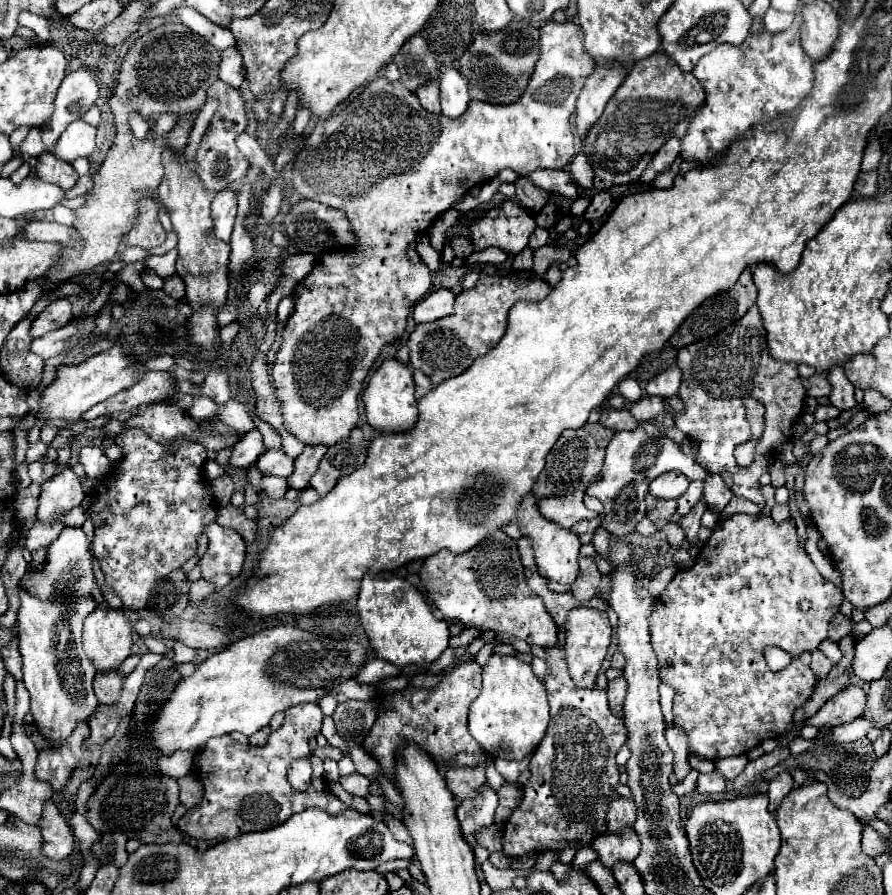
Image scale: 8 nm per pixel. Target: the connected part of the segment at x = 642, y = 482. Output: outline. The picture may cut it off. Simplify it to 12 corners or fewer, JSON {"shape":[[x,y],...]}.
{"shape":[[652,421],[618,431],[588,495],[626,537],[646,515],[652,479],[706,471]]}

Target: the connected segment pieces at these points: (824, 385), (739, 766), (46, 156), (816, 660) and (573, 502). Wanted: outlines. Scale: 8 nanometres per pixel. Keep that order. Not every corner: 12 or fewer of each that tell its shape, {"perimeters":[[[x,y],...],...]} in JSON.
{"perimeters":[[[818,373],[804,383],[808,395],[828,397],[832,385]],[[748,757],[716,759],[716,771],[726,779],[744,771]],[[48,151],[38,157],[42,181],[62,189],[76,185],[74,167]],[[812,651],[812,671],[824,679],[833,664],[820,651]],[[582,495],[540,499],[544,519],[570,529],[580,519],[596,519]]]}

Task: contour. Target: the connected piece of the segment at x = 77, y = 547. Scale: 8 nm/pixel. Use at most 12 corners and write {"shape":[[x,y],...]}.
{"shape":[[65,526],[20,587],[38,599],[92,597],[91,542]]}

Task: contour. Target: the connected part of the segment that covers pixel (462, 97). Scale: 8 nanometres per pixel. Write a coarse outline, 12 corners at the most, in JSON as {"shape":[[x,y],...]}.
{"shape":[[450,67],[442,69],[442,115],[458,119],[468,111],[466,79]]}

